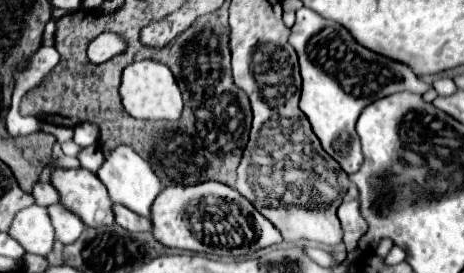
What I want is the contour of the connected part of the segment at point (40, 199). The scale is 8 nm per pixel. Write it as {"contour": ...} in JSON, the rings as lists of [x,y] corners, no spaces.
{"contour":[[[43,170],[39,174],[39,180],[35,182],[31,194],[35,198],[35,204],[39,206],[49,206],[49,202],[59,202],[57,192],[53,192],[53,186],[49,184],[49,170]]]}

